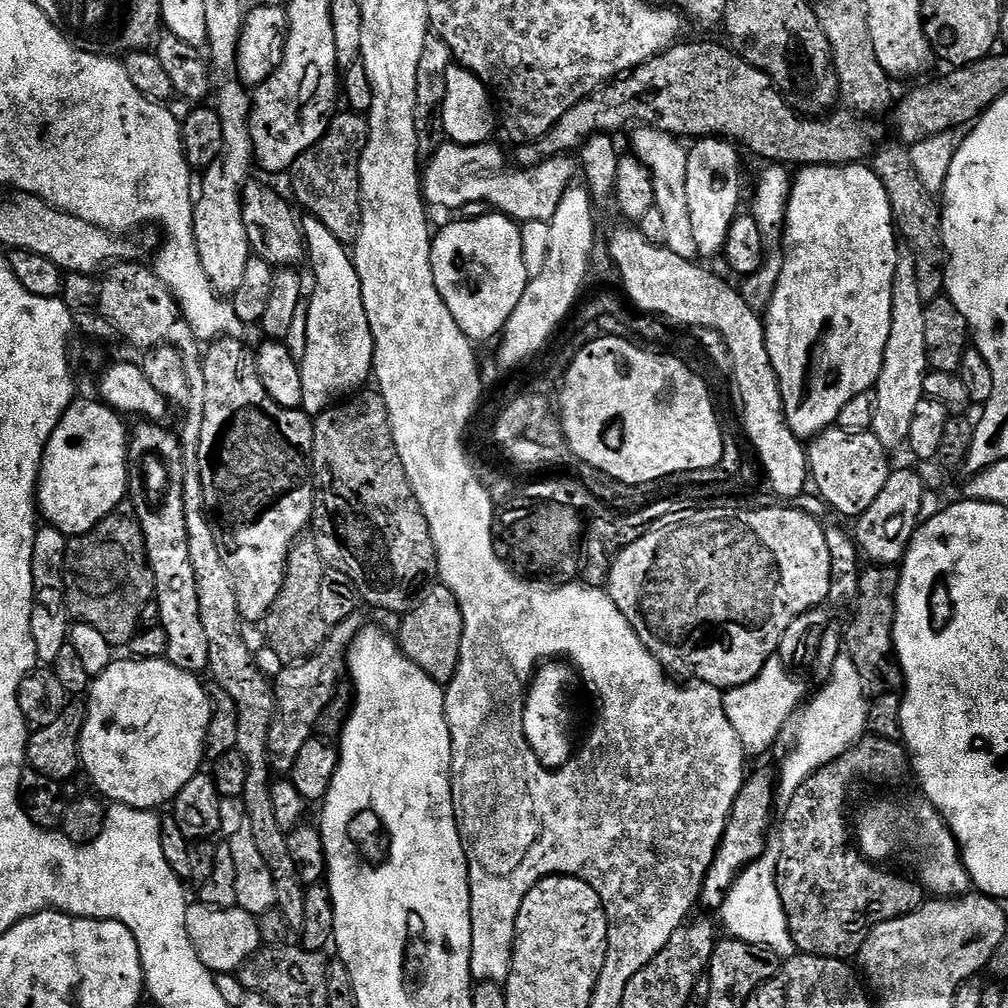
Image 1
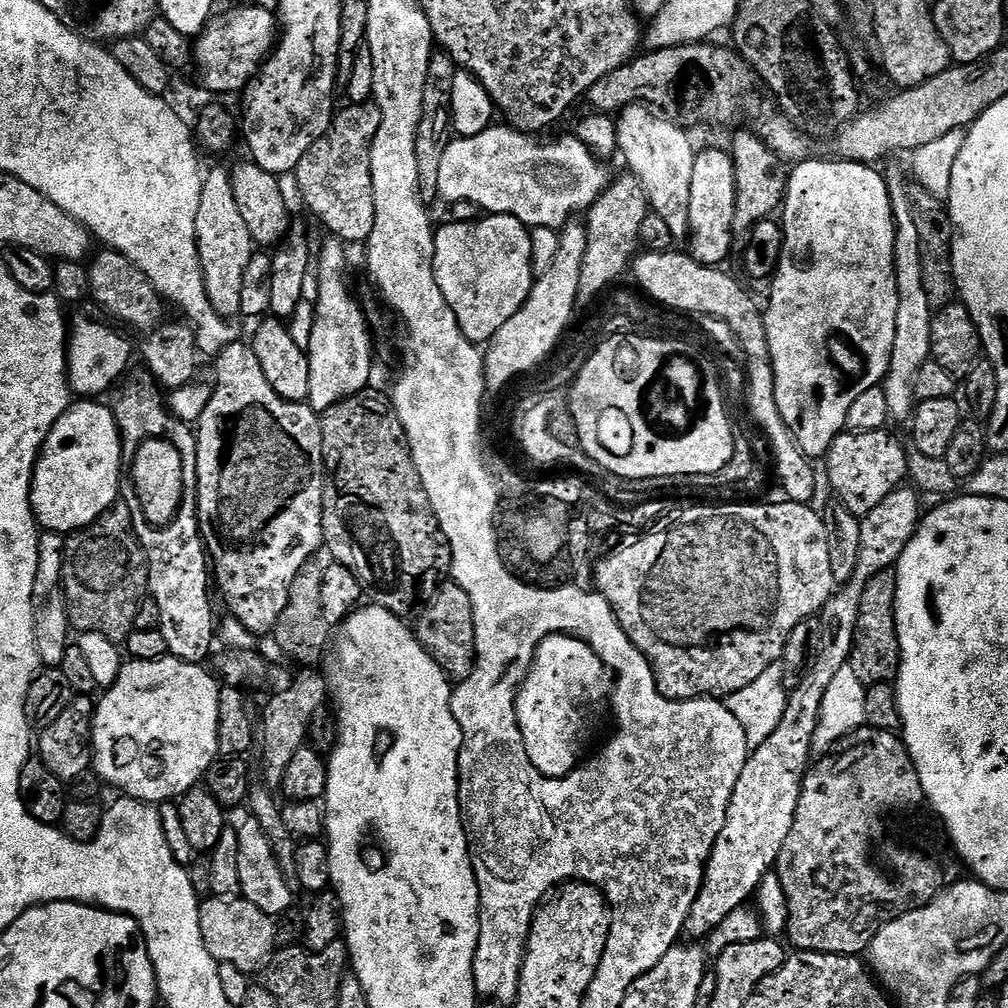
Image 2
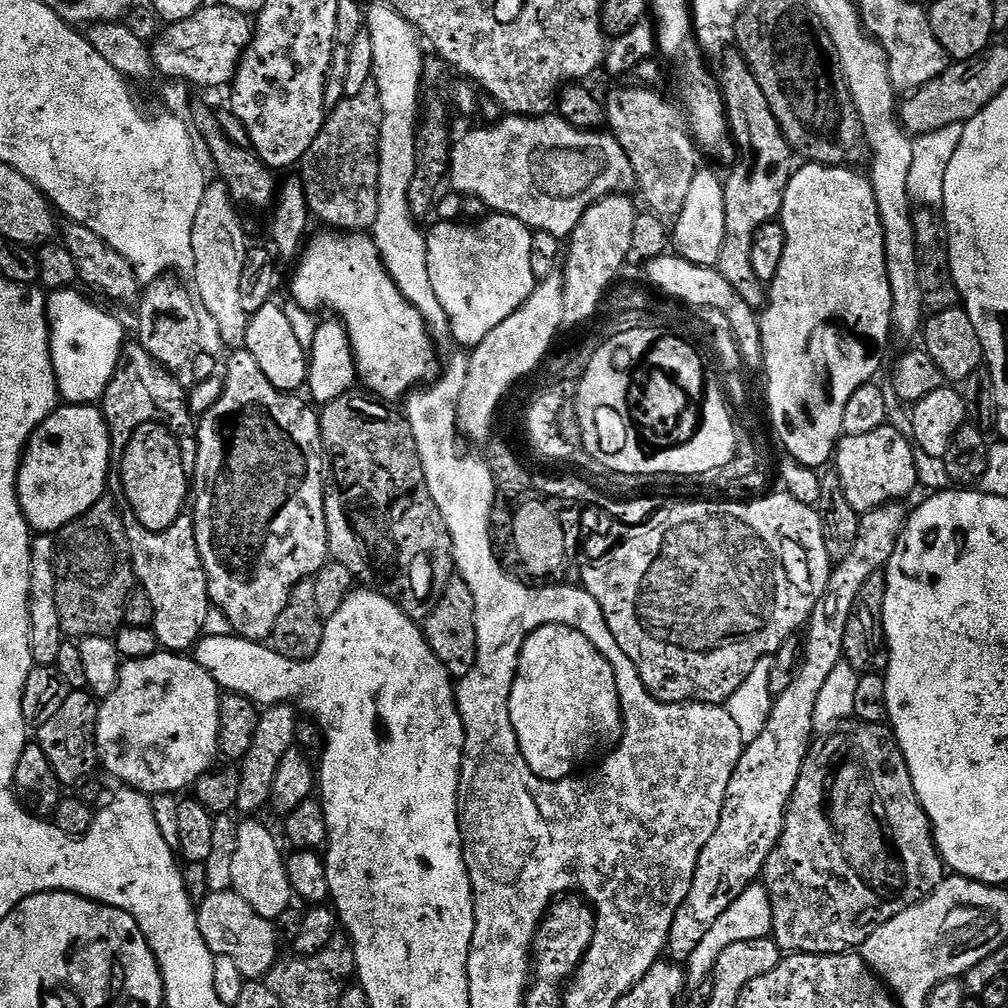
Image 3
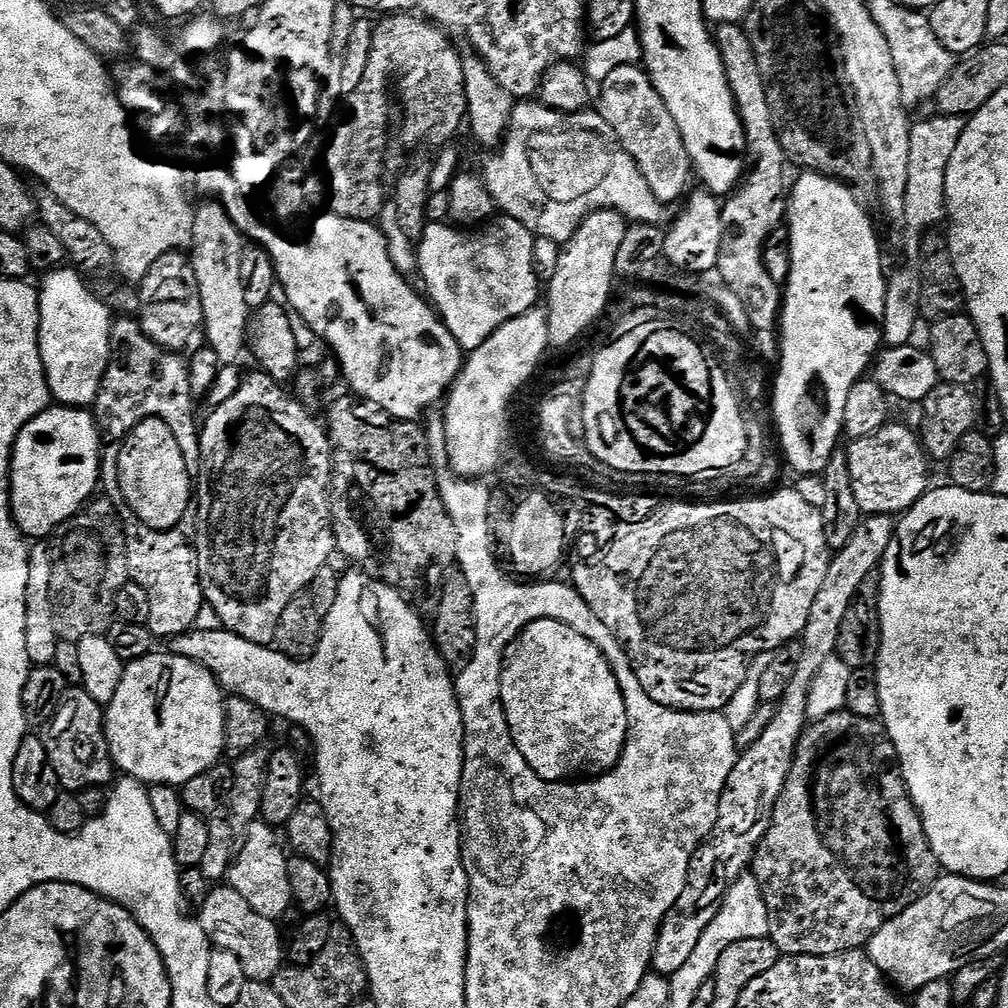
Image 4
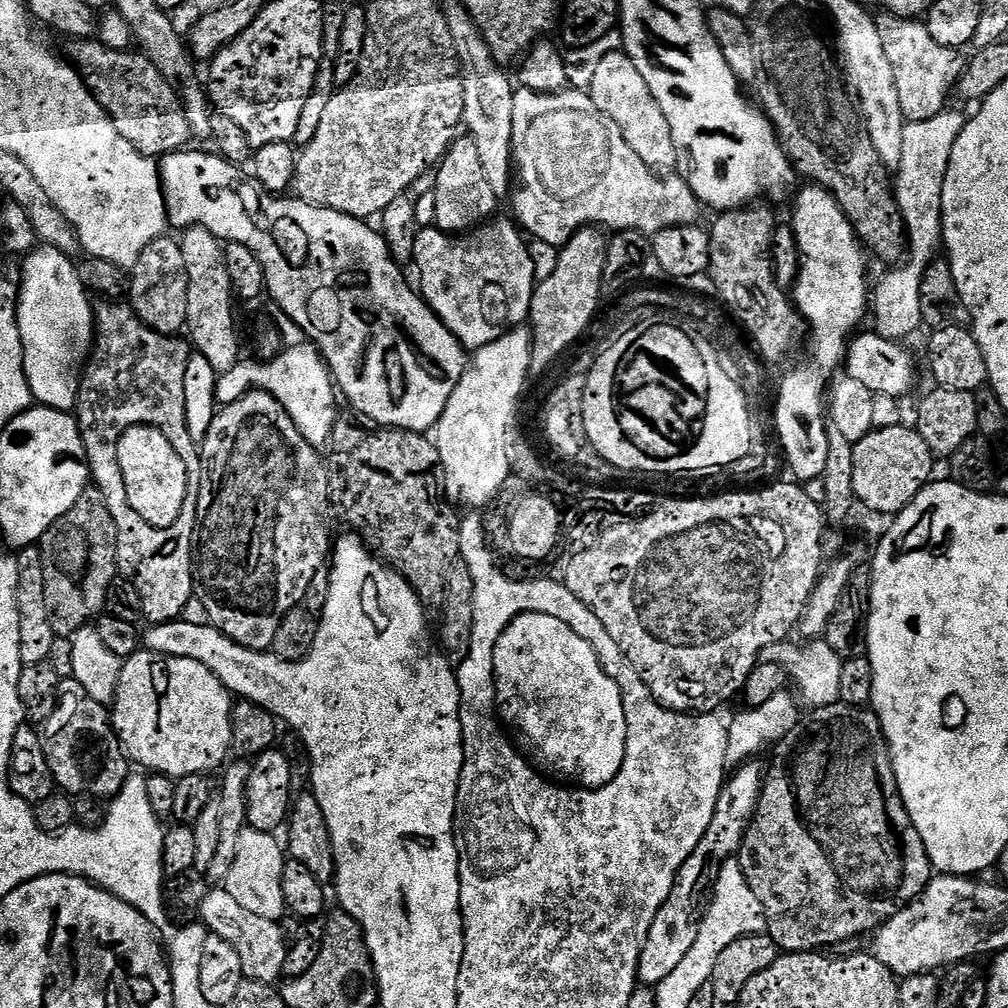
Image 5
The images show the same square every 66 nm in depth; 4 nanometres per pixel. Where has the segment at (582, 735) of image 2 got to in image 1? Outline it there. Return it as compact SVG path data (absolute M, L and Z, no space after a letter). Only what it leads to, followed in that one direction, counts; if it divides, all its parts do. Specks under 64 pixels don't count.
M541 663L528 685L528 694L524 697L526 742L530 742L530 750L534 750L538 762L542 762L544 768L560 768L574 755L572 712L568 709L568 691L572 688L572 676L574 680L573 669L567 663Z

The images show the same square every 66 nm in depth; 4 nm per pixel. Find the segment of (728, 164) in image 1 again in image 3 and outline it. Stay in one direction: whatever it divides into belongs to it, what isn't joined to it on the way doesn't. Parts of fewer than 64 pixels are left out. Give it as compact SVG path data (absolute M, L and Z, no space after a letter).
M701 167L694 174L694 182L690 182L690 190L686 193L686 202L682 202L679 216L675 217L674 231L670 236L675 255L694 266L716 268L722 254L723 240L726 238L724 183L710 169Z

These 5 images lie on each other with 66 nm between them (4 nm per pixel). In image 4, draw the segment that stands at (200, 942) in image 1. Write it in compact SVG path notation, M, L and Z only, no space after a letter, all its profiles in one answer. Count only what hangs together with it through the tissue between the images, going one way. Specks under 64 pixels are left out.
M216 886L204 900L198 919L204 927L204 933L217 949L232 952L242 962L249 981L271 982L285 967L284 940L280 937L280 924L277 921L258 914L230 886Z

